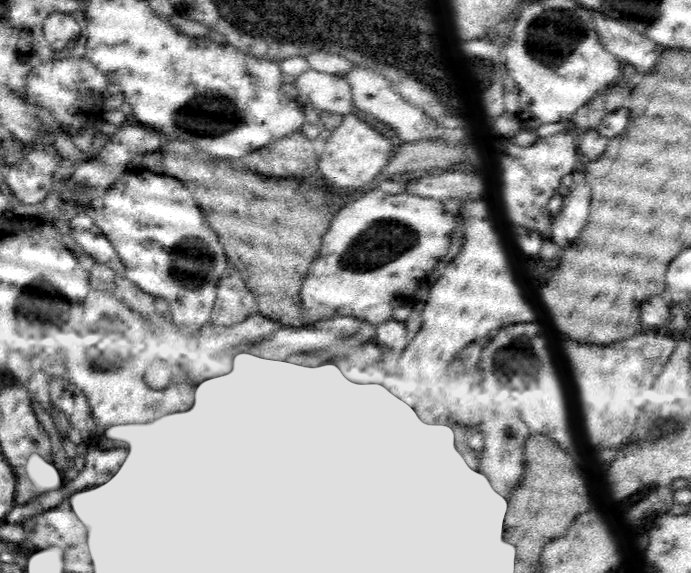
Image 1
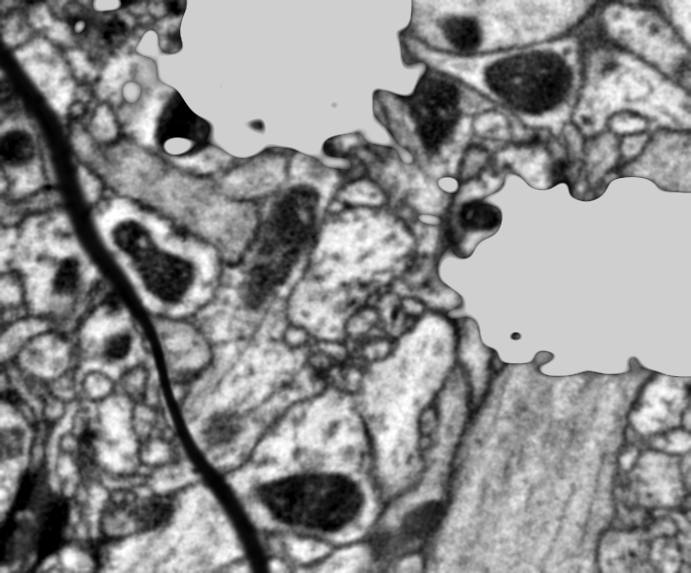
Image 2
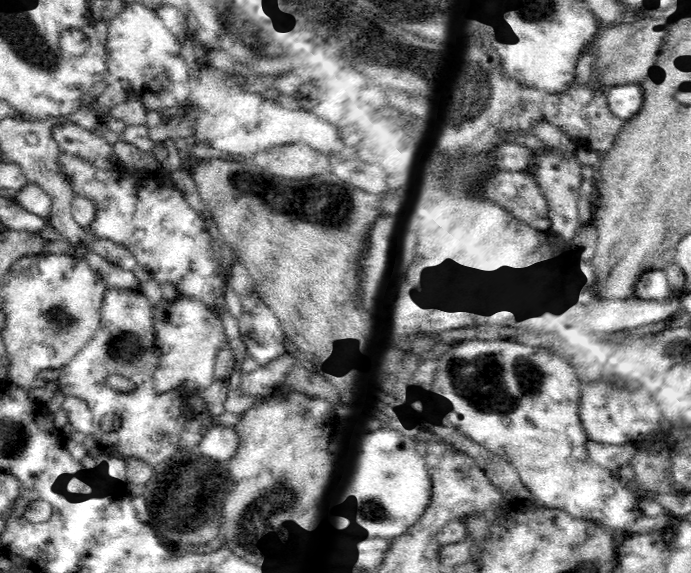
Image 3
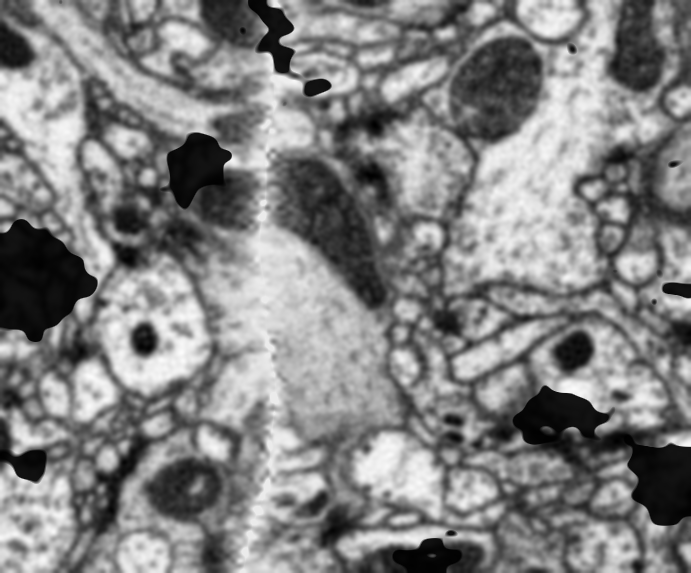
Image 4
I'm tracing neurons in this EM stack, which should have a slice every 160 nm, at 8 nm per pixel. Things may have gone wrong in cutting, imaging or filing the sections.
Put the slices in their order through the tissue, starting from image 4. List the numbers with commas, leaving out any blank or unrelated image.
4, 3, 1, 2

